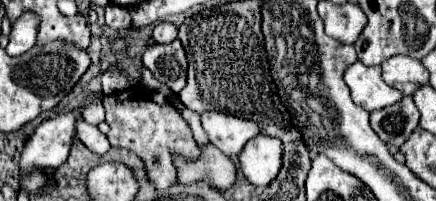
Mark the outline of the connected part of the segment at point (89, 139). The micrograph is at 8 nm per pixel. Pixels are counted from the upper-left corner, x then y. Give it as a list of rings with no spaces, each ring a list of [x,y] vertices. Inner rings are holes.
[[[84,118],[76,120],[76,134],[78,138],[96,154],[104,156],[110,150],[110,142],[106,140],[106,136],[92,124],[88,124]]]

